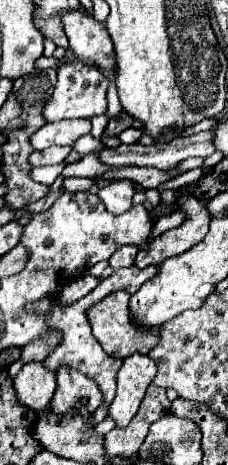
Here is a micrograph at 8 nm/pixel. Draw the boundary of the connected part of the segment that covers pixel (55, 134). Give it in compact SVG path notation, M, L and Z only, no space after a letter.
M66 119L46 123L32 135L32 147L36 151L42 151L52 145L72 145L80 135L90 133L90 129L92 129L90 119Z

